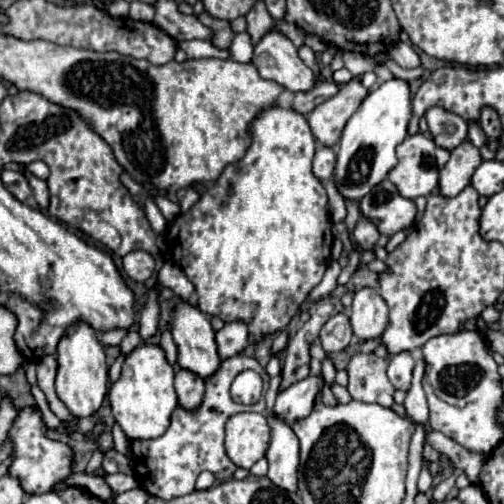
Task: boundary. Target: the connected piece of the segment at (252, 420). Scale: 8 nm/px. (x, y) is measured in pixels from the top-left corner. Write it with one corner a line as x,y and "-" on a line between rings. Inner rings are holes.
237,414
225,426
225,450
231,462
249,470
265,456
269,444
269,420
263,414

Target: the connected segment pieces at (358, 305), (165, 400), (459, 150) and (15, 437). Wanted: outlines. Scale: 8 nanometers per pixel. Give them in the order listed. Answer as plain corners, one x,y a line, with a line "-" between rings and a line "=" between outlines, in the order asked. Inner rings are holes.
375,288
357,290
351,308
353,334
359,340
381,338
387,328
387,306
=
141,344
125,358
121,378
109,390
109,402
115,422
121,426
129,440
153,440
165,434
171,422
171,414
177,408
173,378
175,372
167,364
161,346
=
465,140
461,146
457,146
451,152
449,162
441,170
439,176
439,188
443,196
457,196
465,186
471,184
473,170
481,164
481,154
479,148
475,148
469,140
=
25,408
19,412
13,428
9,430
9,438
13,440
15,460
9,468
9,474
19,478
27,494
43,494
49,492
51,486
71,472
71,448
61,442
53,442
45,438
45,428
41,420
41,412
33,408

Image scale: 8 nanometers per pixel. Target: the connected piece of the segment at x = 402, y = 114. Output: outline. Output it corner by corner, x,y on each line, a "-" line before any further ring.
389,80
383,82
379,88
371,90
367,98
361,102
357,112
349,118
337,154
335,166
335,186
345,200
359,202
373,186
381,184
389,170
397,166
397,146
407,138
407,124
411,118
411,94
409,84
405,80

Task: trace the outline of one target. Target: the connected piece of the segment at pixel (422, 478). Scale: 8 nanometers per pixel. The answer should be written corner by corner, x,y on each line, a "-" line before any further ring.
426,458
423,459
423,468
420,472
417,488
419,492
426,493
432,486
433,477
430,473
430,463

